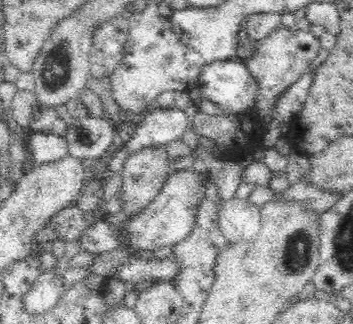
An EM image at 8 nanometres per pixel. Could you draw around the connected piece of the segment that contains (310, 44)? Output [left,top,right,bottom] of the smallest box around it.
[246,26,320,110]

